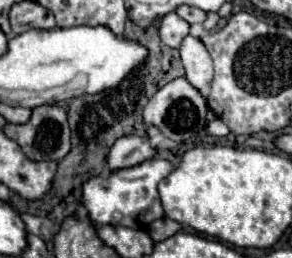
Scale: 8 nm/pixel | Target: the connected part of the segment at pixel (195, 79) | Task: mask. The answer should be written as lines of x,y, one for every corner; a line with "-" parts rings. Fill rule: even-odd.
187,36
179,48
179,54
185,66
185,78
199,90
203,98
207,98
213,80
213,64
209,52
203,48
199,38

